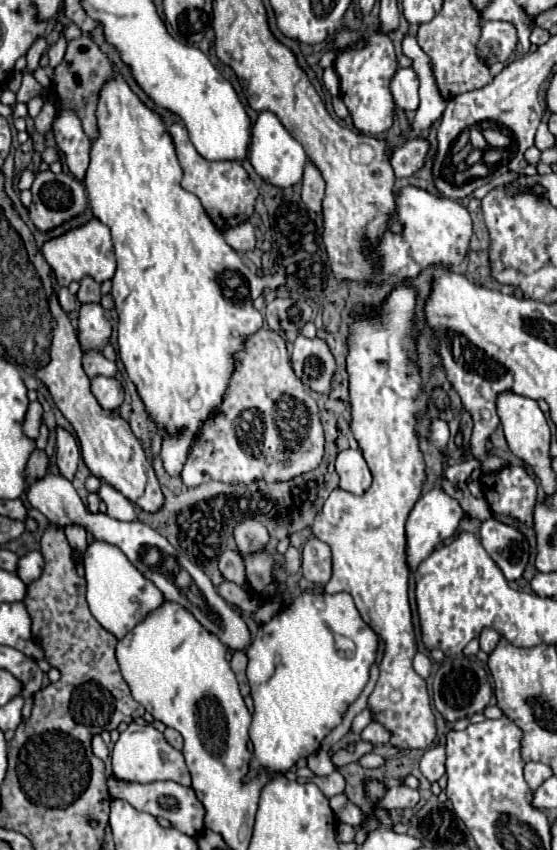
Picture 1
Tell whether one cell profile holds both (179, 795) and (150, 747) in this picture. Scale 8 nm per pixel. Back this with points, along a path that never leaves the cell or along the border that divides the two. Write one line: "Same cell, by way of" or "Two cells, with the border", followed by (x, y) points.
Two cells, with the border (112, 775), (118, 781), (125, 781), (126, 783), (148, 784), (154, 781), (172, 780), (173, 782), (183, 784), (183, 786), (192, 787)

